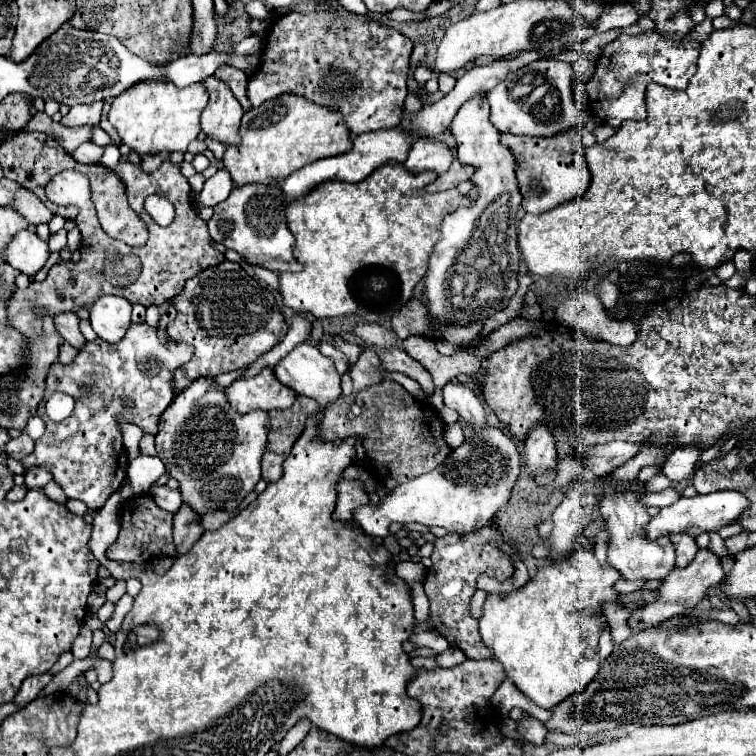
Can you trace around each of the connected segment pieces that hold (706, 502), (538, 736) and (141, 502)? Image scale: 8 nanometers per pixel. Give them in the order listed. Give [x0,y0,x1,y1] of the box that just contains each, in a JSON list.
[[644,491,748,539],[518,715,548,745],[106,495,176,563]]

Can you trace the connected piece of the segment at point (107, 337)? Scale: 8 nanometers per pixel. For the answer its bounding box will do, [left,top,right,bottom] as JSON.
[90,295,132,343]

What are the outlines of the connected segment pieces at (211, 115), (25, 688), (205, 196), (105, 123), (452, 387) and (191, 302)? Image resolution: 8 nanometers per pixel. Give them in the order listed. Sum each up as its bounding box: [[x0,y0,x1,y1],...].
[[200,75,242,145],[14,673,52,709],[198,169,234,207],[99,101,121,144],[442,381,486,431],[168,261,288,393]]

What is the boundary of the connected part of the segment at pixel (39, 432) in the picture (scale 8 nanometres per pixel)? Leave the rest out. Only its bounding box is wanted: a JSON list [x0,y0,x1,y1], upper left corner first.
[26,415,44,439]

